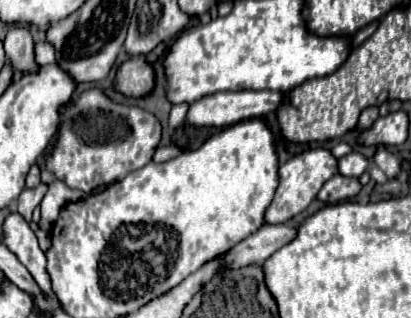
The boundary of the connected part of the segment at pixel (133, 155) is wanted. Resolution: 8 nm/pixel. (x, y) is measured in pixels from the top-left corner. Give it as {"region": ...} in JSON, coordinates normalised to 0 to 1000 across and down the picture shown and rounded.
{"region":[[[238,277],[204,289],[180,327],[156,333],[146,384],[146,440],[112,497],[112,528],[161,585],[219,610],[229,591],[297,566],[321,535],[355,522],[389,447],[389,384],[375,358],[336,340],[282,327]]]}

